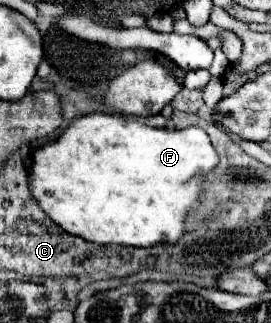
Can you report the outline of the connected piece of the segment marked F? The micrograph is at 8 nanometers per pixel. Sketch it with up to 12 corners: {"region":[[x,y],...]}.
{"region":[[96,112],[32,154],[94,244],[176,244],[220,158],[200,128]]}

